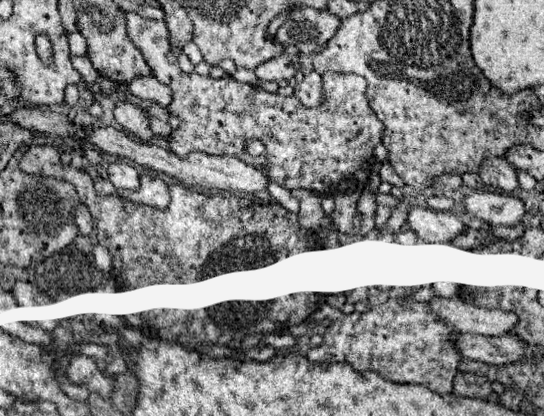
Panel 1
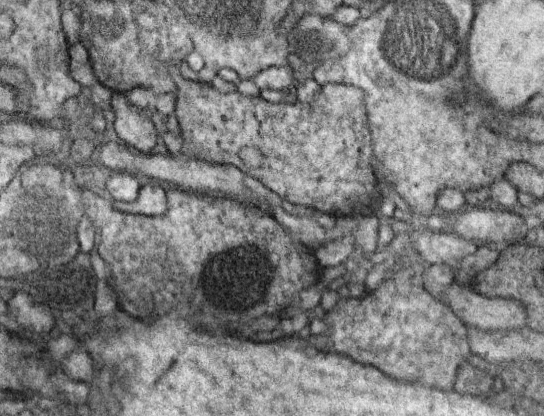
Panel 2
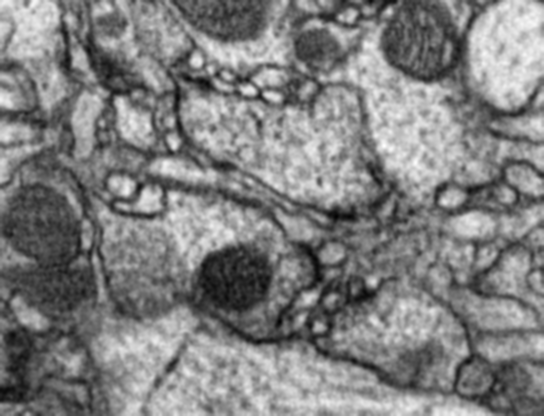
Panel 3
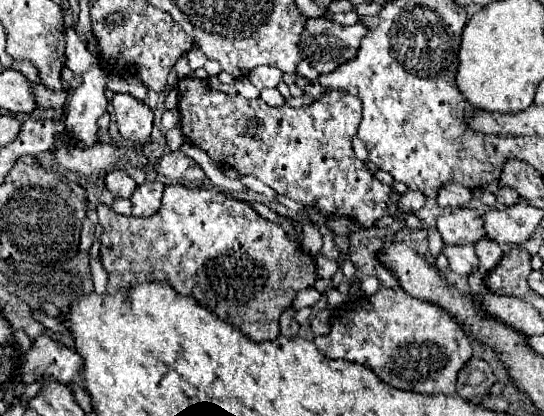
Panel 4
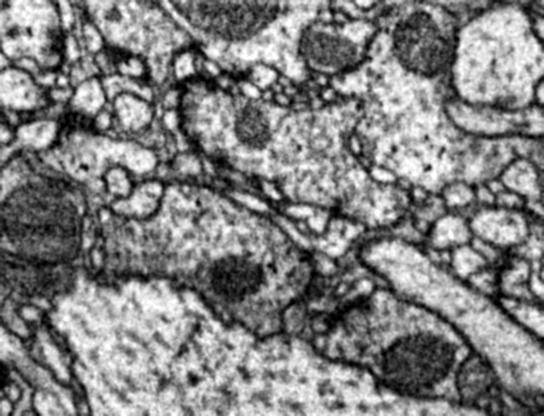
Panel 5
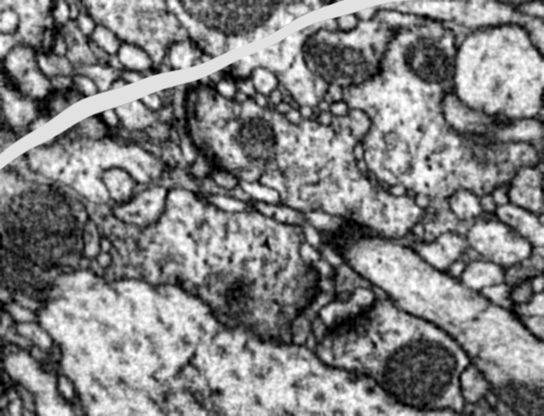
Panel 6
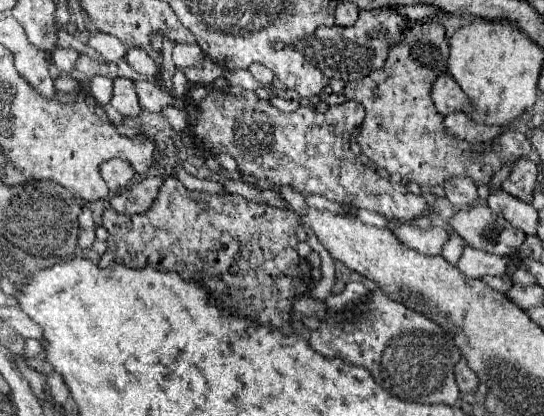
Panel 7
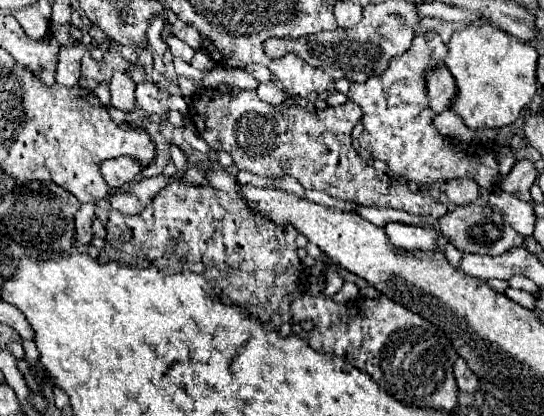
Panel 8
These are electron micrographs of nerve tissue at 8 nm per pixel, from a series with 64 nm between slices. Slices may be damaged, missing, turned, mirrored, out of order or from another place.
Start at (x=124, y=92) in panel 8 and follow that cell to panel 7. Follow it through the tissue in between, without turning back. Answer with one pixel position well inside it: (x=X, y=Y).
(x=125, y=100)

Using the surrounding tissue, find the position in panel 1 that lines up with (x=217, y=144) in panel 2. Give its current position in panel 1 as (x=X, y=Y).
(x=216, y=136)

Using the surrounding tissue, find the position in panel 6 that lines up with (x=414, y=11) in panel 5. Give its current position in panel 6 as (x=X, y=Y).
(x=419, y=21)

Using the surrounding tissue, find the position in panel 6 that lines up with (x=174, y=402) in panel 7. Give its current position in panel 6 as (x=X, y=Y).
(x=179, y=413)

